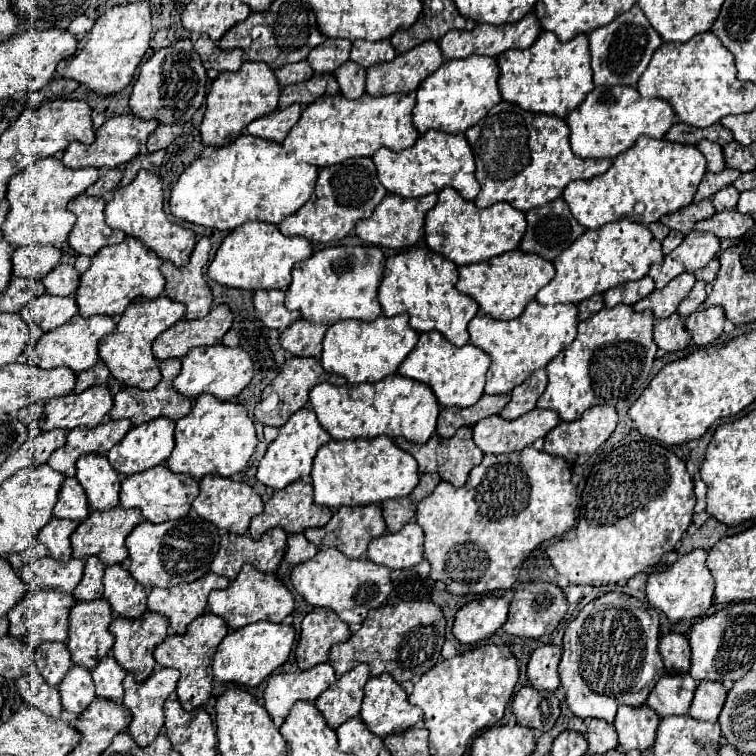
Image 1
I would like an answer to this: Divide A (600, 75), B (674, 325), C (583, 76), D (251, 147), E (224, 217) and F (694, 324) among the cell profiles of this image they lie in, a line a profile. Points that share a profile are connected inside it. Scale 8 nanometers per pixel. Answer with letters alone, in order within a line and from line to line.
A
B
C
D E
F

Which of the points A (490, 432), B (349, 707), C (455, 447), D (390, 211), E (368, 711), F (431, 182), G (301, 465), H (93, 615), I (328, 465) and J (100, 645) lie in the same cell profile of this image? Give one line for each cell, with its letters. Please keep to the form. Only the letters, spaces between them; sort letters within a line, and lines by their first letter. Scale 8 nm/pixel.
A
B
C
D
E
F
G
H J
I

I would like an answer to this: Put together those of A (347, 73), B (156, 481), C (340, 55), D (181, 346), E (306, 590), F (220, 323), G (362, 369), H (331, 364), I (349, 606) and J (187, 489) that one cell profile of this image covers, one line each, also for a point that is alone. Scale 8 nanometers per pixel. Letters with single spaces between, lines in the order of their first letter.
A
B J
C
D F
E I
G H

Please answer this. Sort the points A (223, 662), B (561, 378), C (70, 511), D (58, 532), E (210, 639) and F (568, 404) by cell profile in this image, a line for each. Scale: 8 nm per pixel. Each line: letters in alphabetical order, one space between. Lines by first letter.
A
B F
C
D
E

